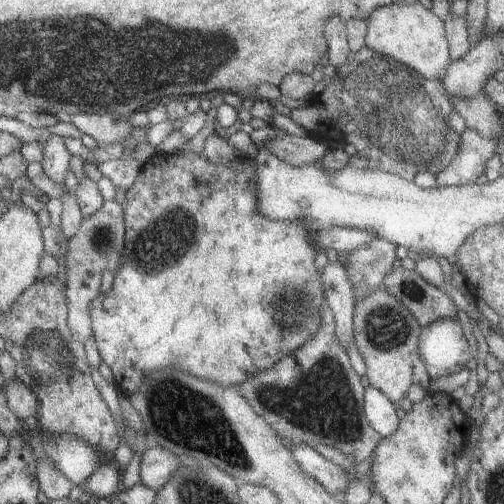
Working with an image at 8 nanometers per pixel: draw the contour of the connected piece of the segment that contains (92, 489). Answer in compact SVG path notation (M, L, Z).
M101 460L101 464L97 466L97 470L93 470L93 474L81 484L81 488L85 492L89 492L91 498L105 498L109 500L121 486L121 474L117 474L117 466L115 462L109 460Z

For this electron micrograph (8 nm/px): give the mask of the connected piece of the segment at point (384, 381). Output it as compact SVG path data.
M383 284L361 300L355 298L353 338L365 362L365 376L369 378L369 386L381 390L395 406L399 406L397 402L405 398L409 386L419 384L427 388L427 382L431 380L419 358L419 334L421 326L415 316L391 292L387 292Z

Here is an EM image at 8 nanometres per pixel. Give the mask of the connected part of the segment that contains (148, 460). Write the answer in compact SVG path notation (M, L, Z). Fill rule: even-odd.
M147 444L147 450L141 454L139 484L157 492L169 482L177 464L179 464L177 458L169 450L155 444Z

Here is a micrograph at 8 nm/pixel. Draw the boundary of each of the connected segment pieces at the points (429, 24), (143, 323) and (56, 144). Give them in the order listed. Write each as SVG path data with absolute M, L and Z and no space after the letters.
M395 2L389 6L375 8L367 16L365 24L367 24L365 48L369 48L375 54L389 56L395 62L407 64L409 70L425 76L427 80L439 80L445 74L445 68L451 64L445 40L445 22L431 10L425 10L419 2L415 4Z
M173 150L171 154L155 152L143 164L141 172L137 174L133 186L125 192L123 206L123 220L125 220L125 238L123 238L123 250L121 250L121 266L117 272L113 272L113 284L111 288L99 296L95 296L89 302L89 316L91 316L91 338L95 340L95 346L99 350L101 362L105 362L111 368L113 384L117 390L121 390L125 396L133 394L137 386L141 384L143 376L147 376L155 366L175 366L179 370L185 370L193 376L207 378L221 386L237 386L245 380L253 378L255 374L271 368L287 354L301 348L307 340L311 340L321 324L321 308L325 304L323 296L323 282L321 272L315 268L315 252L313 246L313 234L301 220L269 220L259 212L259 192L257 192L257 168L251 158L239 156L237 160L231 160L227 164L213 164L209 162L203 152L195 154L191 150Z
M51 136L45 144L43 144L43 158L41 158L41 166L43 166L43 174L51 180L61 184L65 178L65 172L69 170L69 150L63 144L61 136Z

